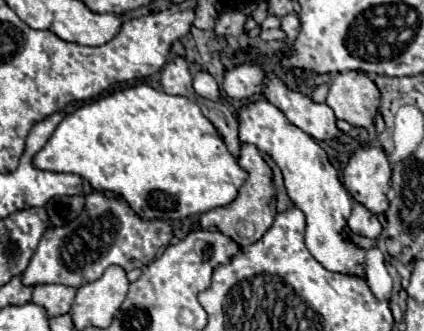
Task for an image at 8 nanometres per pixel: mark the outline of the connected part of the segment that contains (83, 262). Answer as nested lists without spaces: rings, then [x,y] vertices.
[[[92,192],[86,196],[84,210],[64,226],[46,228],[28,268],[22,274],[26,286],[38,286],[44,282],[60,282],[80,288],[94,282],[102,272],[118,264],[126,272],[136,266],[148,266],[172,240],[168,222],[140,218],[122,196],[110,196],[106,192]]]

